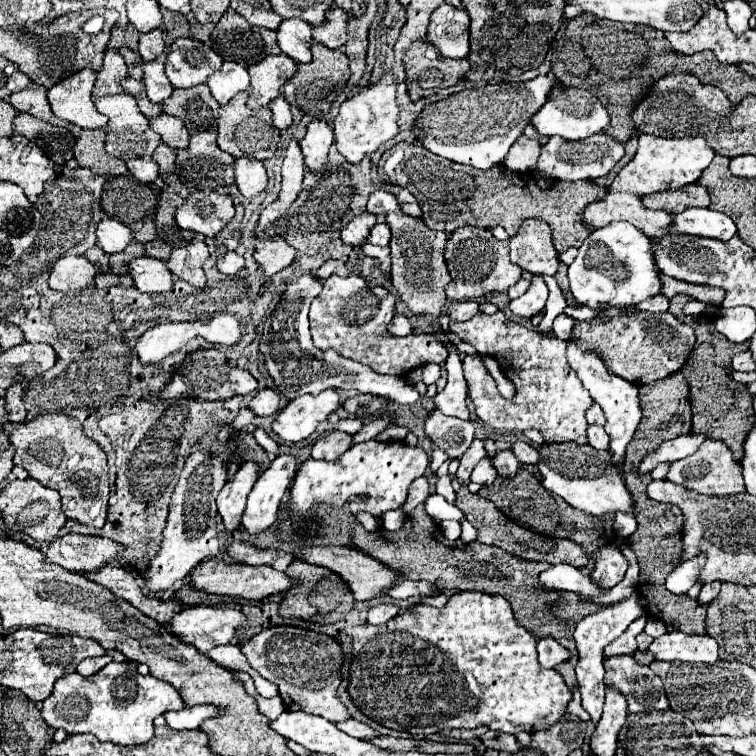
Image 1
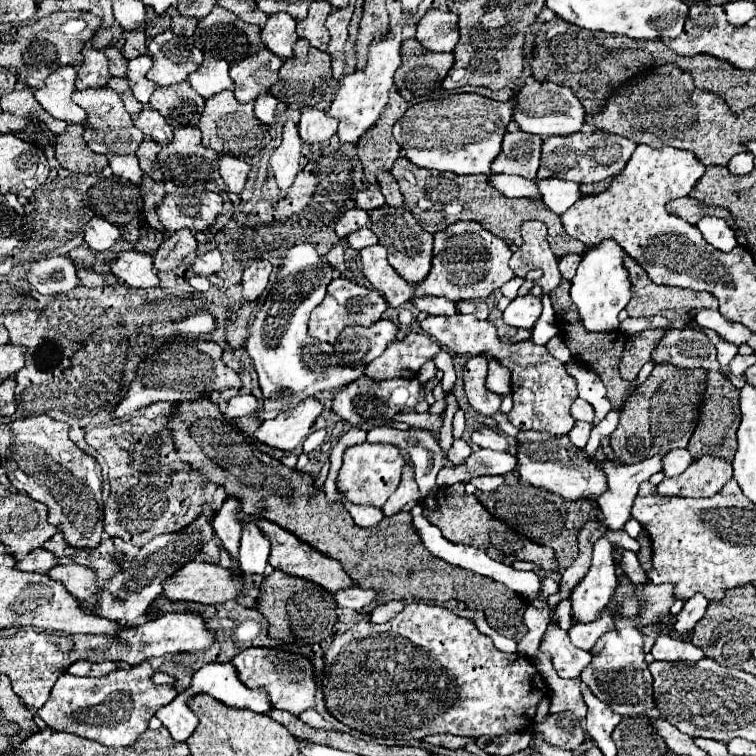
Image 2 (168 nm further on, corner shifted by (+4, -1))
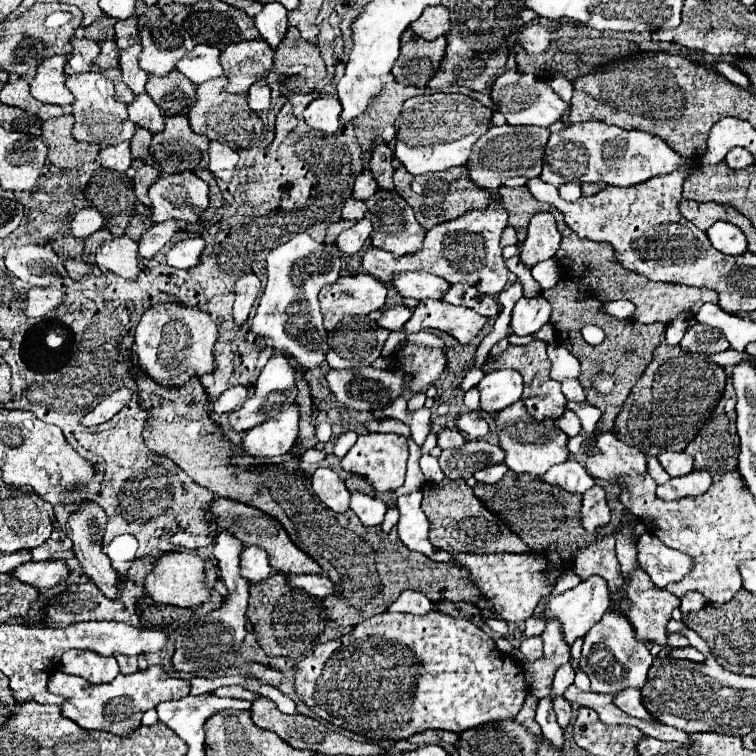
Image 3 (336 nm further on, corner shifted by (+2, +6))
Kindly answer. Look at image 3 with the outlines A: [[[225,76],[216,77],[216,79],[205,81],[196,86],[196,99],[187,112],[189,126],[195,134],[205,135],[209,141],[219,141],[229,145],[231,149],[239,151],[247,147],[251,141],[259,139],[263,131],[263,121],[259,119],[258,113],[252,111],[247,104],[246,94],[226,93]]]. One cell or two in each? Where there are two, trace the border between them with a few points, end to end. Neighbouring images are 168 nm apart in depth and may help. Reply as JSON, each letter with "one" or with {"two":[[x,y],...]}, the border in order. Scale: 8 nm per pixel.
{"A":"one"}

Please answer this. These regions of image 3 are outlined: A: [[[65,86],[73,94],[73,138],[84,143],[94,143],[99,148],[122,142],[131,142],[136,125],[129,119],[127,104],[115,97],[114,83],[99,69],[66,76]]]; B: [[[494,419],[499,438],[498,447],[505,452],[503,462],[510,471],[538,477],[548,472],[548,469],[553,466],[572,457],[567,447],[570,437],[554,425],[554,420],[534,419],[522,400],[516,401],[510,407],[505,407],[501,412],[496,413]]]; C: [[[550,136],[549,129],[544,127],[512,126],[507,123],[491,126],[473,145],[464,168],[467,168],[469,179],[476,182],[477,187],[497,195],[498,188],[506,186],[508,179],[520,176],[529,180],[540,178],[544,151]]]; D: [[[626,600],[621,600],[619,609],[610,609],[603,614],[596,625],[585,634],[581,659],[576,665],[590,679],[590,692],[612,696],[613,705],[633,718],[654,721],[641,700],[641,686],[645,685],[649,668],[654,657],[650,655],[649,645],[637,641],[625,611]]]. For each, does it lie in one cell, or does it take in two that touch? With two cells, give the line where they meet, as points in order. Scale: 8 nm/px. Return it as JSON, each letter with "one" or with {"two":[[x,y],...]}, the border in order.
{"A":"one","B":"one","C":"one","D":{"two":[[639,690],[631,686],[621,689],[612,696]]}}

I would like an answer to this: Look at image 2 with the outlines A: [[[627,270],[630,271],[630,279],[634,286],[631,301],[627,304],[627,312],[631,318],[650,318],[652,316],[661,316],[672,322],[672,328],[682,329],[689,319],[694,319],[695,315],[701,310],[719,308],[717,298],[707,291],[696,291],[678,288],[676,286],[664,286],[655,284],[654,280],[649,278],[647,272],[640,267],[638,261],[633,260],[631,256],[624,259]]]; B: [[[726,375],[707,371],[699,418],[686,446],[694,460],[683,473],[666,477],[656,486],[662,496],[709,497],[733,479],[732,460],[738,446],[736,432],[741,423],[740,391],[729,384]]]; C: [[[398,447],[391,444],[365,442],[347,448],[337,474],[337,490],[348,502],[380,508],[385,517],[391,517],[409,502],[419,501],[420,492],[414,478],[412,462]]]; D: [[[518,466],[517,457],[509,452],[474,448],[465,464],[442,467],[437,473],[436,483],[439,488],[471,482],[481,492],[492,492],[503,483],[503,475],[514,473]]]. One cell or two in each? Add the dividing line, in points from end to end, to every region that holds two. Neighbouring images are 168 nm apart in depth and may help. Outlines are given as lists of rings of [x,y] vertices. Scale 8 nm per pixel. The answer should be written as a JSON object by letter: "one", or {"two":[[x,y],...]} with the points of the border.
{"A":"one","B":{"two":[[694,459],[700,455],[712,454],[722,457],[731,463]]},"C":{"two":[[407,460],[398,485],[381,508]]},"D":{"two":[[502,476],[500,474],[476,475],[468,481]]}}

